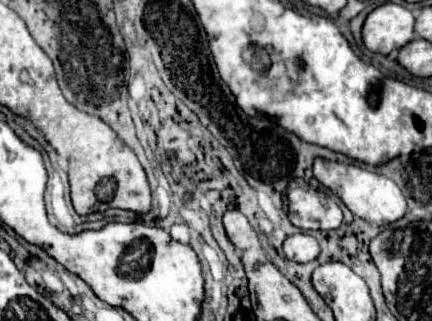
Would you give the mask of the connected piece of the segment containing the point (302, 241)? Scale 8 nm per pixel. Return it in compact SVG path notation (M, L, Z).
M294 233L284 241L284 257L298 263L314 261L320 253L318 241L308 233Z

